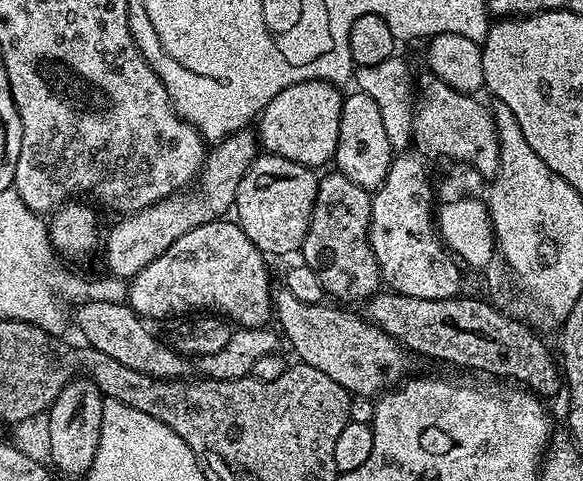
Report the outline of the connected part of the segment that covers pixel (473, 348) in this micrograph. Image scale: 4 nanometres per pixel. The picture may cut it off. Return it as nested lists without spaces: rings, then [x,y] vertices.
[[[380,291],[366,301],[366,319],[376,324],[385,334],[402,344],[408,353],[416,352],[419,356],[428,356],[431,360],[440,360],[443,364],[456,364],[459,368],[472,368],[475,372],[484,372],[487,378],[498,378],[503,382],[514,382],[540,397],[555,396],[564,387],[565,380],[561,375],[560,365],[551,357],[549,349],[542,340],[517,320],[506,316],[499,309],[483,300],[474,300],[466,294],[449,300],[430,300],[403,296],[400,292]]]

